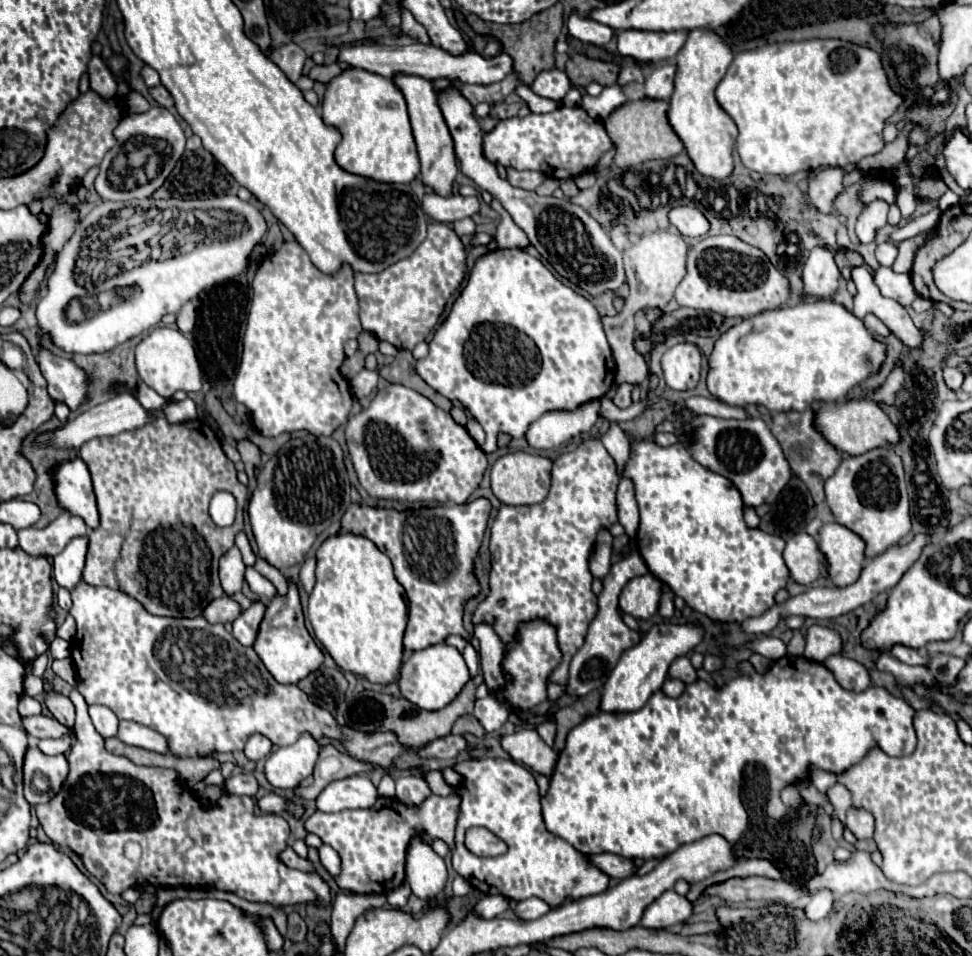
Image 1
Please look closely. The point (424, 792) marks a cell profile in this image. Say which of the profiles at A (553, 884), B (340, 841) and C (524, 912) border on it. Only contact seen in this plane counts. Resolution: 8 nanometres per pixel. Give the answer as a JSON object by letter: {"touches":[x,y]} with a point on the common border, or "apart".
{"A":{"touches":[428,784]},"B":{"touches":[412,806]},"C":"apart"}

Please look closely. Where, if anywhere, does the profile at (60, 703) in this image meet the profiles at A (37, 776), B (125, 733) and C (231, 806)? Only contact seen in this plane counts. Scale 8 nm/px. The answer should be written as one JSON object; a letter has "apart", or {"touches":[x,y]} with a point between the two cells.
{"A":"apart","B":"apart","C":{"touches":[75,712]}}

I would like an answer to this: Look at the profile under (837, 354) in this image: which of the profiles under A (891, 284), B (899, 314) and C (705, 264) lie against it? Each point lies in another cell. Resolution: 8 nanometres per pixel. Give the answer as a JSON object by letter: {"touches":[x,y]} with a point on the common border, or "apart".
{"A":"apart","B":{"touches":[857,316]},"C":{"touches":[762,312]}}

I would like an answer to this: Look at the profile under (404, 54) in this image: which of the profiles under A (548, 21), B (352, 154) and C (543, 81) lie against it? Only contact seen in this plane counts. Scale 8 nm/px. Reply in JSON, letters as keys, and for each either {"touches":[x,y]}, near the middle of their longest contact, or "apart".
{"A":{"touches":[511,58]},"B":{"touches":[370,72]},"C":"apart"}

